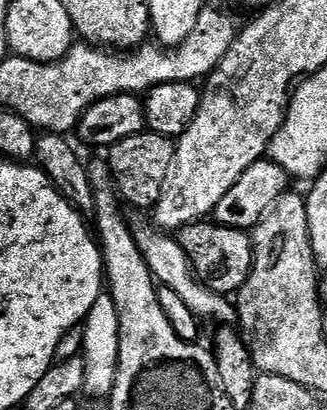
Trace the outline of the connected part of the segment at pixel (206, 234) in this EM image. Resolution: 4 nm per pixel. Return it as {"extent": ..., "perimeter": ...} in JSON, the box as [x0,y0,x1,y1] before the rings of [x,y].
{"extent":[178,220,256,295],"perimeter":[[[201,220],[179,230],[178,241],[196,277],[216,294],[235,295],[248,283],[256,253],[252,251],[251,237],[245,231],[222,226],[212,220]]]}

